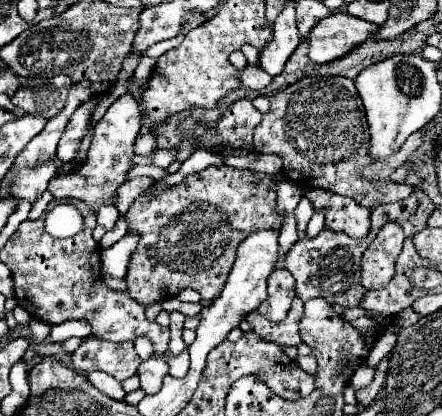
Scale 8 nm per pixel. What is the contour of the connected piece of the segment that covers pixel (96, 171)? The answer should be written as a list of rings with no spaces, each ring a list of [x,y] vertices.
[[[125,93],[107,109],[103,119],[93,127],[93,139],[91,139],[87,163],[83,163],[77,173],[53,177],[47,187],[49,193],[55,199],[61,199],[61,197],[83,199],[93,207],[95,213],[103,203],[115,203],[113,195],[115,195],[117,187],[125,181],[125,175],[131,167],[129,159],[133,157],[133,143],[137,139],[139,127],[141,127],[139,105],[131,93]]]

